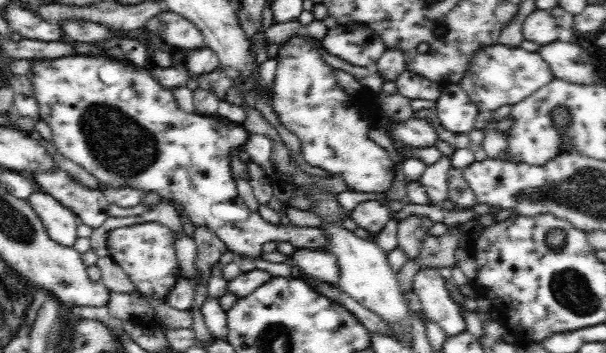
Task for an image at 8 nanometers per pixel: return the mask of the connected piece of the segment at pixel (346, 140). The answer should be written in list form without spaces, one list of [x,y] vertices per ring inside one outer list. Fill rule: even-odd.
[[[304,33],[289,38],[278,48],[276,56],[278,65],[271,85],[272,110],[278,114],[280,124],[300,140],[302,159],[310,166],[342,177],[350,192],[388,192],[395,164],[390,153],[369,137],[369,130],[380,115],[377,94],[363,88],[356,95],[348,95],[336,80],[335,69],[324,61],[314,42]]]

